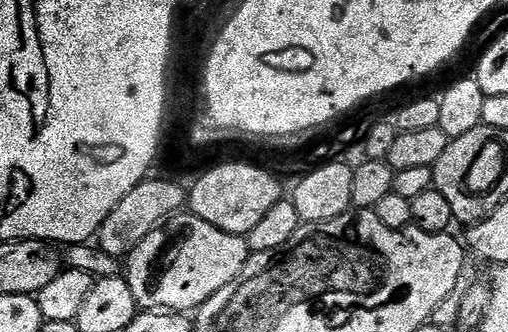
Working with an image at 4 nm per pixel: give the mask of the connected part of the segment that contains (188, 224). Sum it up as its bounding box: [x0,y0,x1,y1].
[125,211,248,315]

